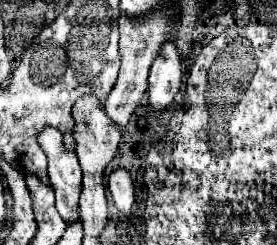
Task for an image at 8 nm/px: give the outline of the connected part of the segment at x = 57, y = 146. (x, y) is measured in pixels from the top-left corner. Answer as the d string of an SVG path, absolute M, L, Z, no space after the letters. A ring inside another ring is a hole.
M44 128L38 134L38 144L48 156L48 180L56 192L56 208L64 222L76 222L78 196L82 190L82 168L74 152L62 146L62 132L56 128Z

